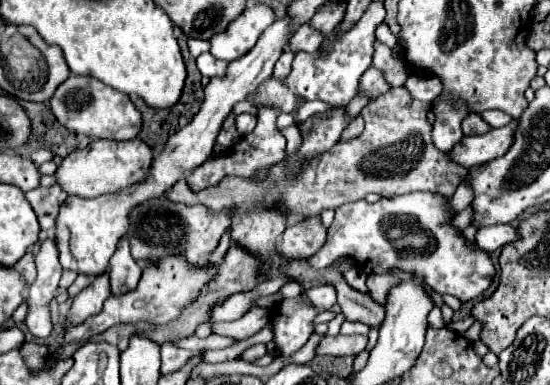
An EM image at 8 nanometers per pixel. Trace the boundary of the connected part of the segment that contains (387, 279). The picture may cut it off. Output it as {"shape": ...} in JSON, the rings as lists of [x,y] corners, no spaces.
{"shape":[[[383,274],[383,276],[373,276],[373,278],[369,276],[369,278],[367,278],[367,288],[369,288],[373,300],[379,302],[379,304],[385,304],[385,296],[387,296],[387,292],[391,290],[391,286],[395,286],[395,284],[399,284],[399,278],[387,276],[387,274]]]}

